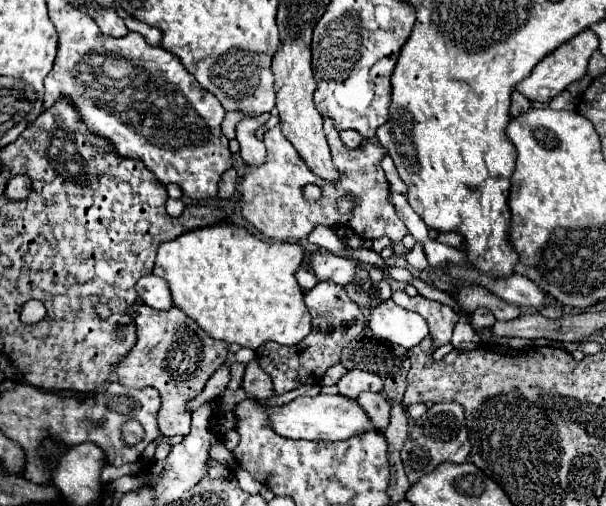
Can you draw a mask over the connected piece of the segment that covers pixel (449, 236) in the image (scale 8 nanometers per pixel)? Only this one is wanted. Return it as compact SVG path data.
M444 232L444 234L438 236L438 242L446 244L446 246L452 246L452 248L456 248L456 250L464 250L464 248L466 248L466 246L464 246L464 238L462 238L462 234L458 234L458 232Z

